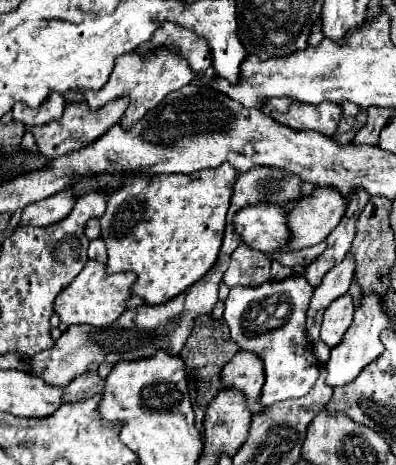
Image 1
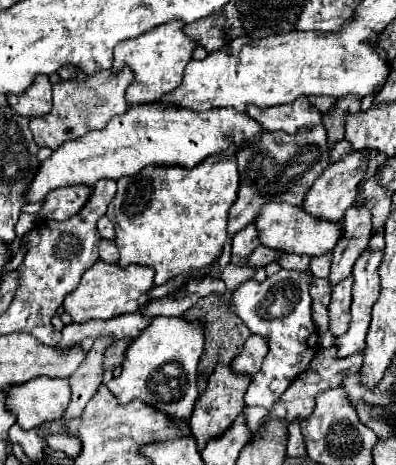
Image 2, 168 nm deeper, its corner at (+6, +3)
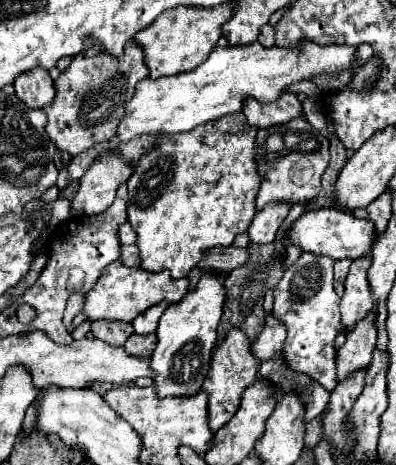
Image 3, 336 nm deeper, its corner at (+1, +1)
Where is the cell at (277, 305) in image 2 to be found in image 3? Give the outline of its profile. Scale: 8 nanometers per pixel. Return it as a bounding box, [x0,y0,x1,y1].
[273,252,345,392]

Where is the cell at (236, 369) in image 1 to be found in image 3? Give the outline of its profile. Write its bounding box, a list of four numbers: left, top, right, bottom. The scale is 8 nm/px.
[253,314,287,360]

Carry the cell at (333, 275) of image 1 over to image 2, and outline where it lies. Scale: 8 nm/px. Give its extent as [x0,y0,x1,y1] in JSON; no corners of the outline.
[328,208,370,286]

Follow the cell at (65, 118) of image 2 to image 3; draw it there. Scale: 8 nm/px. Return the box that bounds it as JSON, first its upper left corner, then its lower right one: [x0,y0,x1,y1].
[43,40,147,156]

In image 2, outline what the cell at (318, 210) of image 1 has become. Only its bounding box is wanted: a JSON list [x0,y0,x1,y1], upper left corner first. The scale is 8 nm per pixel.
[302,150,368,222]

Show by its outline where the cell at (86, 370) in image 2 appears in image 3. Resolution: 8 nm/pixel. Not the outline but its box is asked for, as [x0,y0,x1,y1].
[91,320,133,346]

